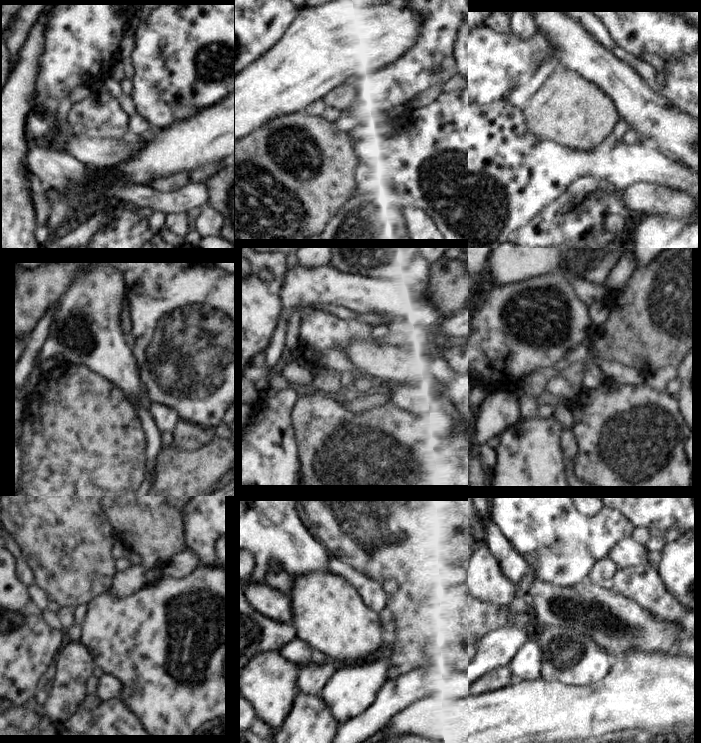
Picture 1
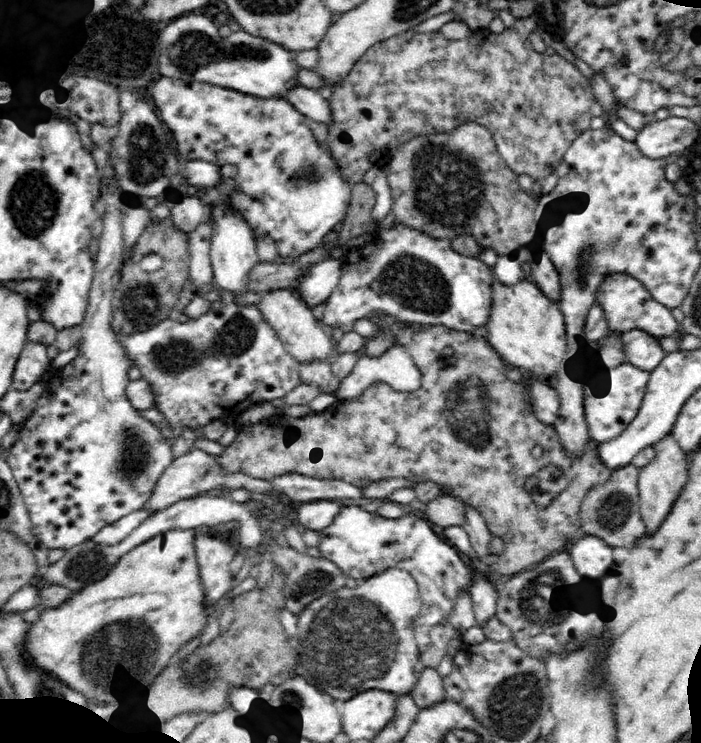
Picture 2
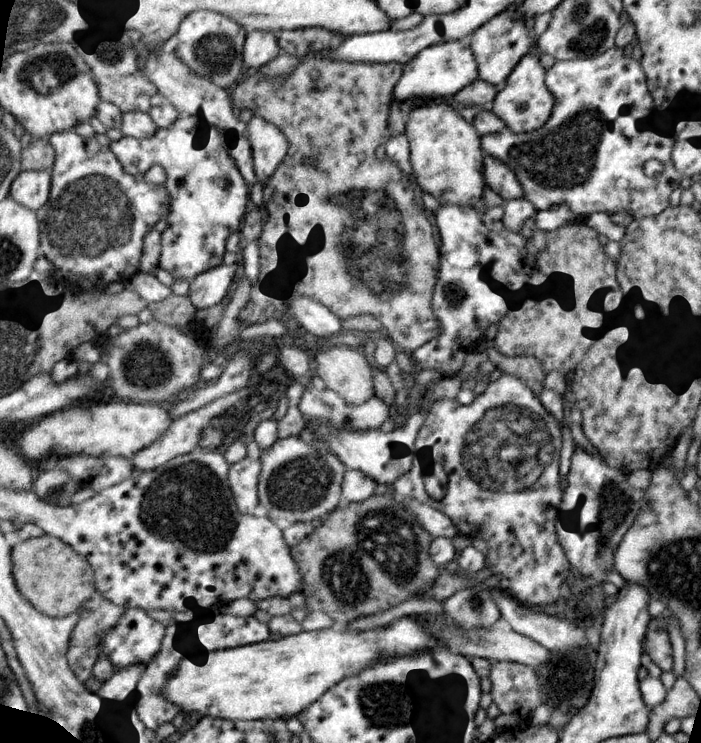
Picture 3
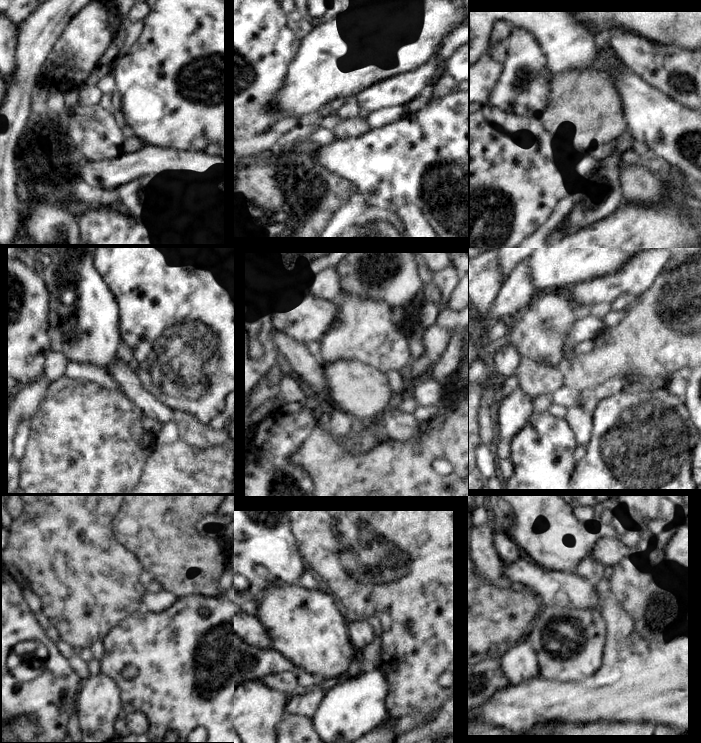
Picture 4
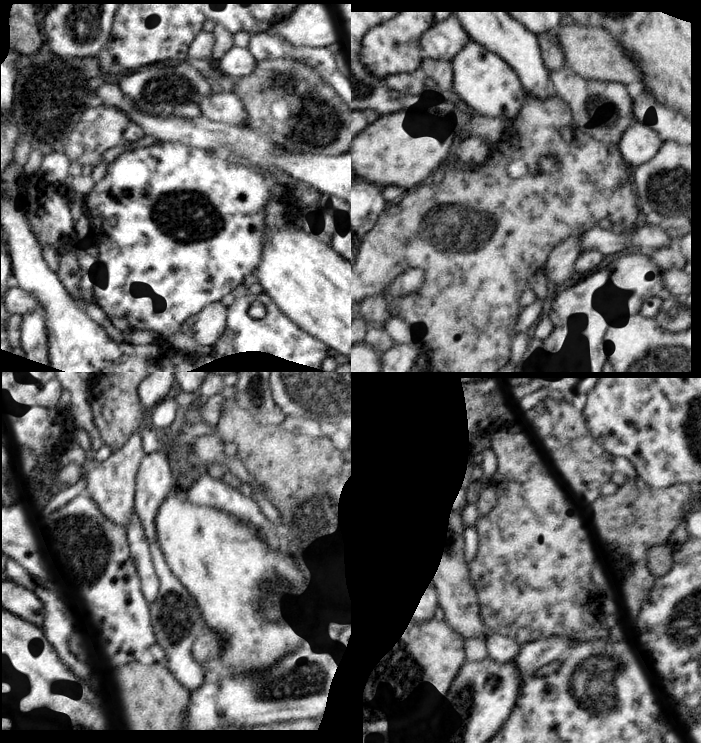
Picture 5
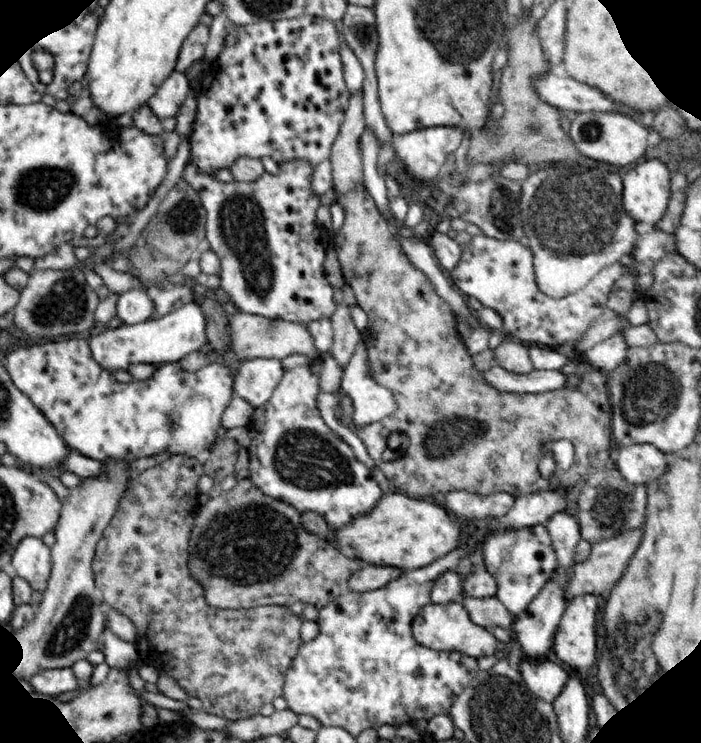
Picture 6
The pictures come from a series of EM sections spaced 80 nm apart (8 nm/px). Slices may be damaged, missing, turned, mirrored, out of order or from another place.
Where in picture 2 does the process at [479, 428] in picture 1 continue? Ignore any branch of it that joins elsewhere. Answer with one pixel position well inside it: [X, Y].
[315, 514]

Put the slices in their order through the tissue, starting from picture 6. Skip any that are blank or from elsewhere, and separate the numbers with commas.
6, 2, 5, 4, 3, 1

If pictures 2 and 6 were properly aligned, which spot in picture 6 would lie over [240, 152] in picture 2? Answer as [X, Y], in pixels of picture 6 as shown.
[108, 389]

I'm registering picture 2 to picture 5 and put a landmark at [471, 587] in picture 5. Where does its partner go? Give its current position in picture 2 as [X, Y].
[376, 38]

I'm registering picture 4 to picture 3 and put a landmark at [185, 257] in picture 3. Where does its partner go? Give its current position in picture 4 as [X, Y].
[549, 438]

